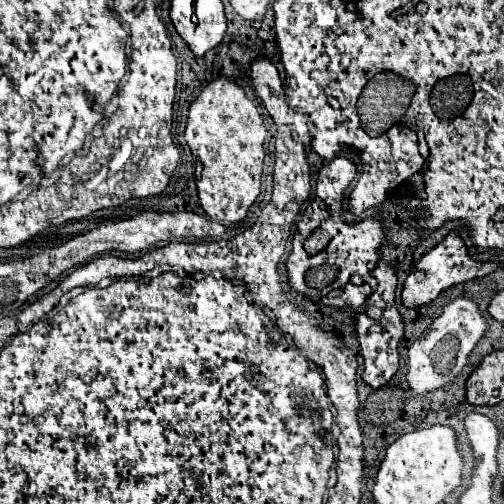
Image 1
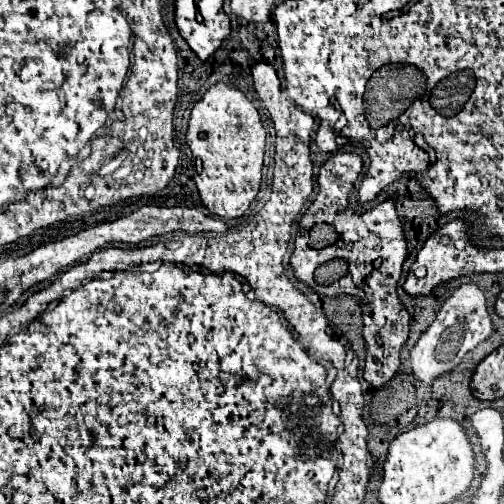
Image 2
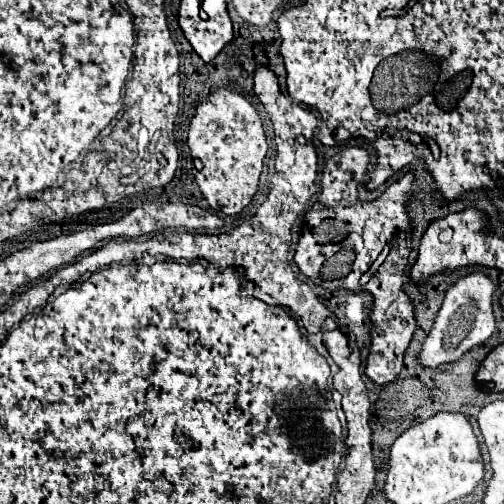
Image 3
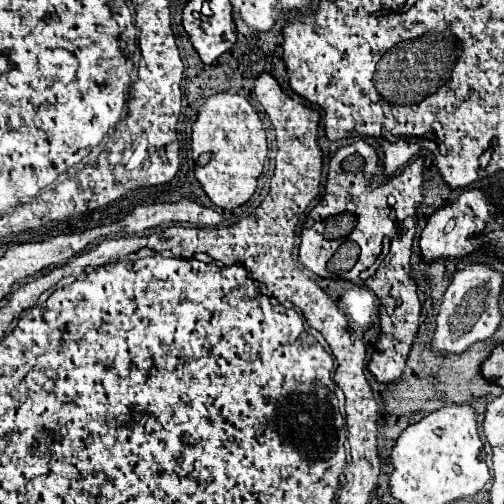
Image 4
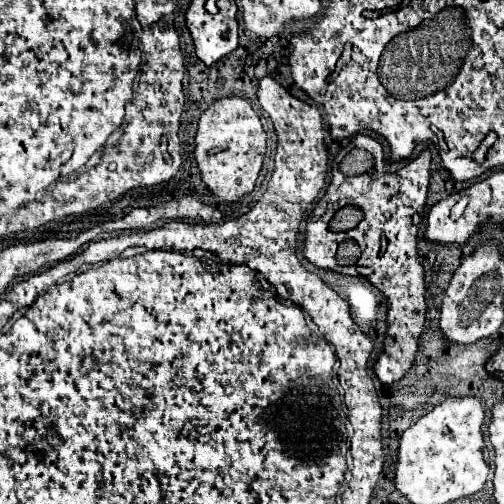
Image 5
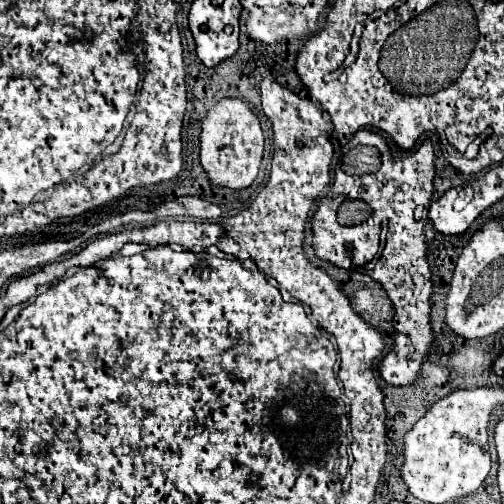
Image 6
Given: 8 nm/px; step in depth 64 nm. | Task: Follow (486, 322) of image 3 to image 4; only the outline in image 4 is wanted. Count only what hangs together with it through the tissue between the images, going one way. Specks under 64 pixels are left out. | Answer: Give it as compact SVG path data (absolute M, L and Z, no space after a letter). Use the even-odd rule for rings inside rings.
M470 264L464 270L456 272L452 284L444 292L444 300L436 318L436 330L432 338L432 352L436 356L462 354L468 346L490 338L500 324L498 294L502 288L502 274L490 270L484 264Z

